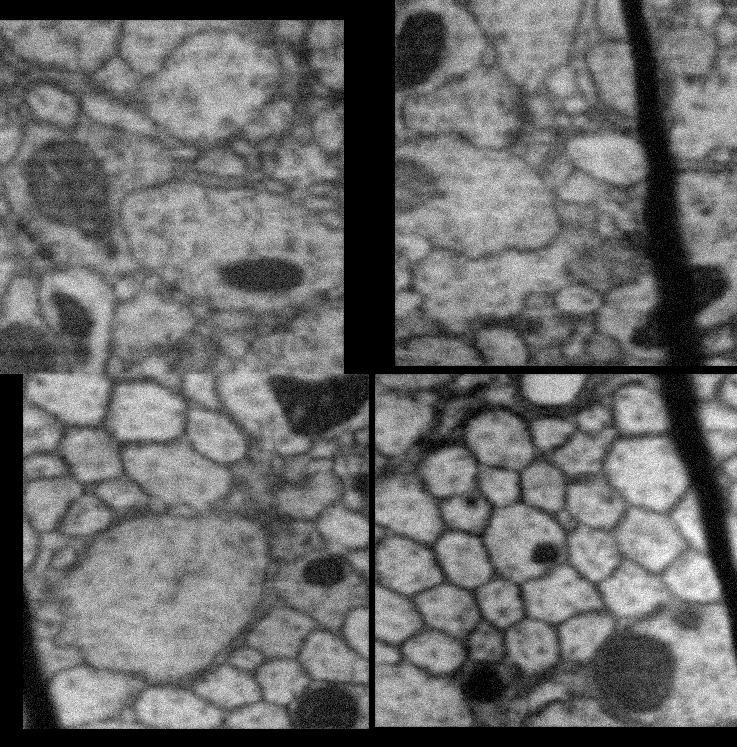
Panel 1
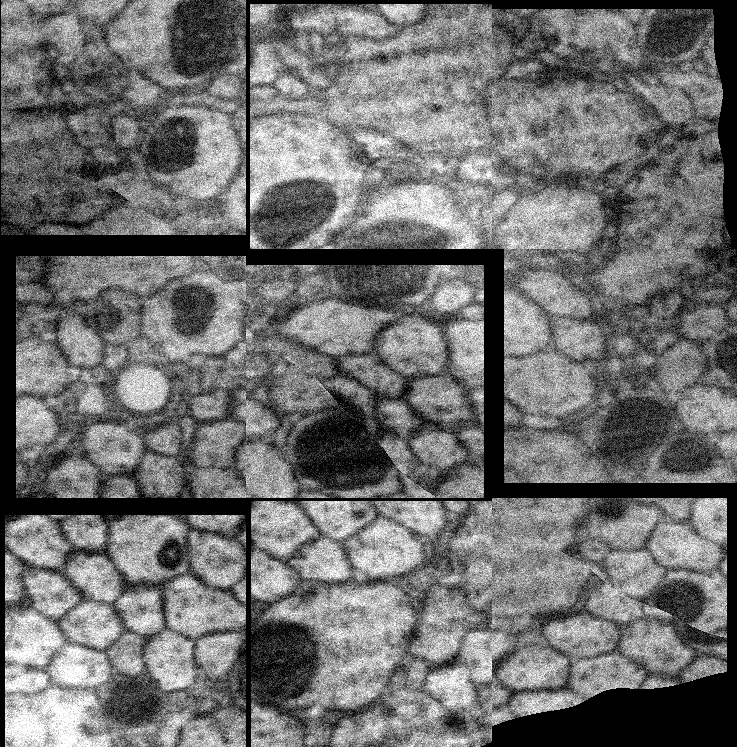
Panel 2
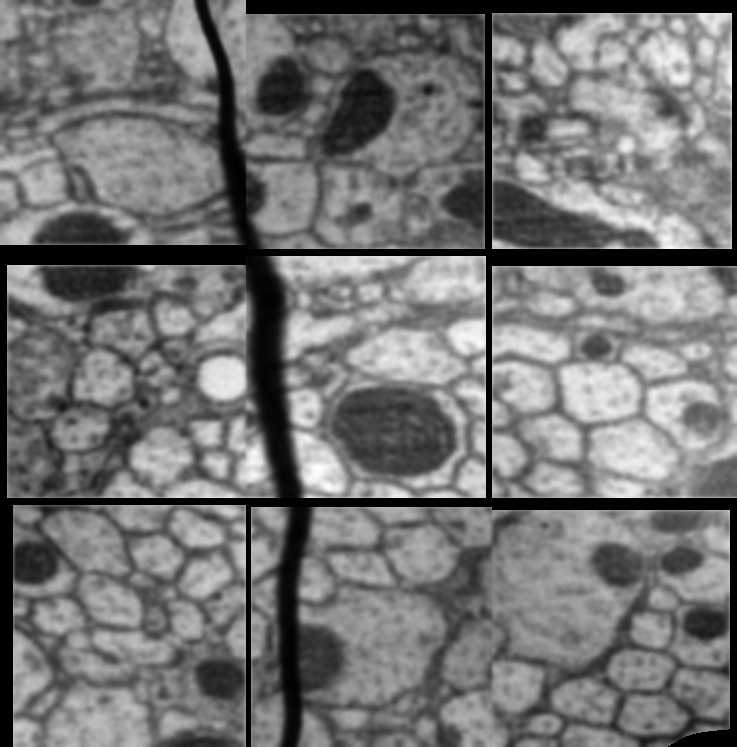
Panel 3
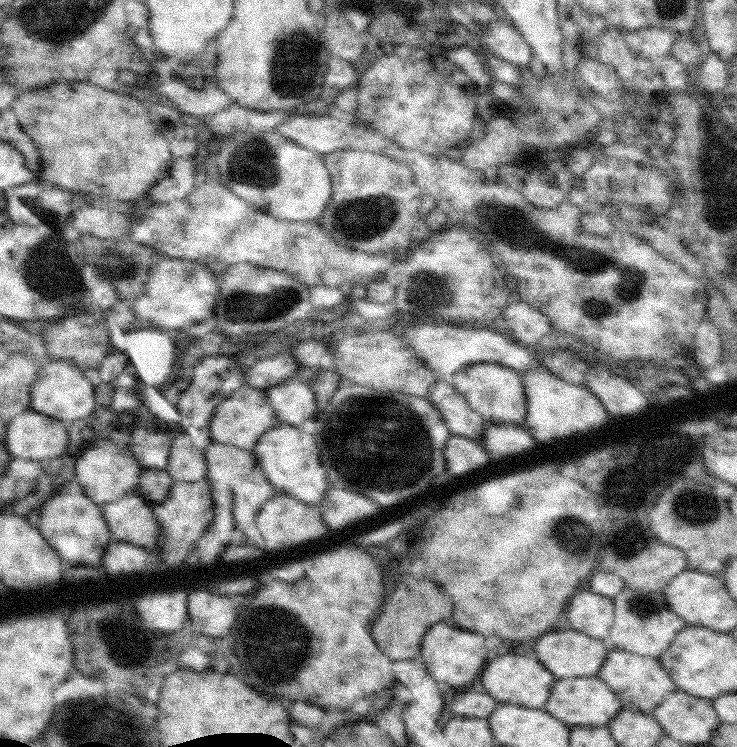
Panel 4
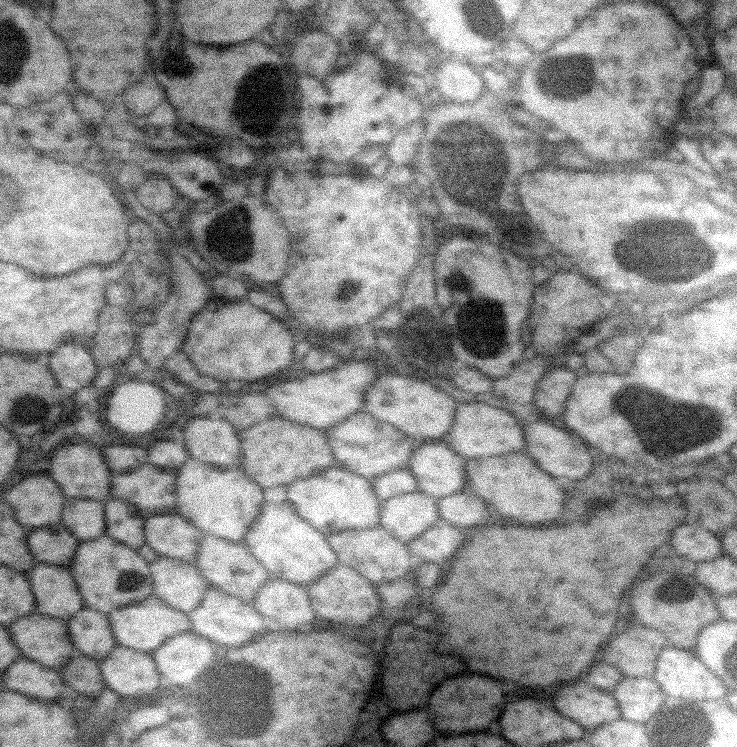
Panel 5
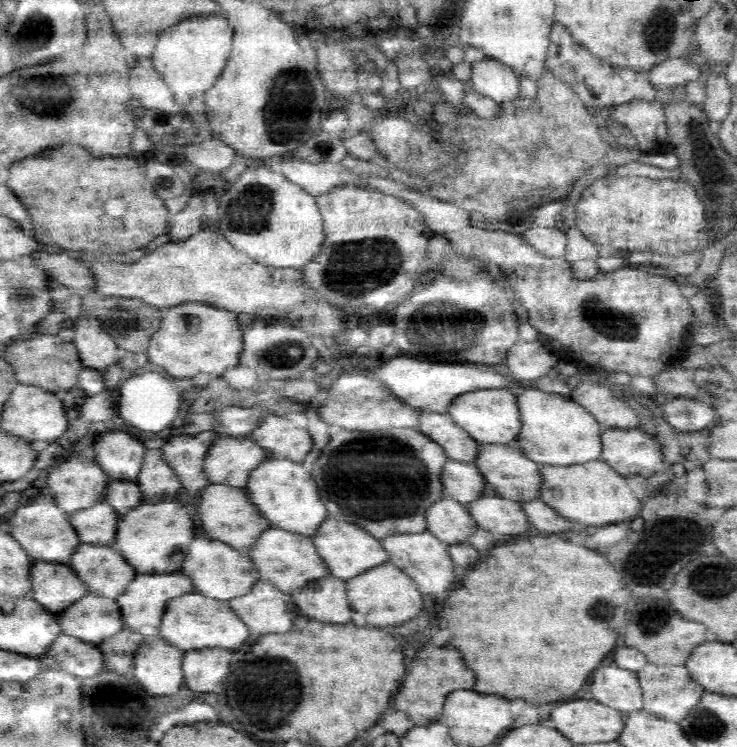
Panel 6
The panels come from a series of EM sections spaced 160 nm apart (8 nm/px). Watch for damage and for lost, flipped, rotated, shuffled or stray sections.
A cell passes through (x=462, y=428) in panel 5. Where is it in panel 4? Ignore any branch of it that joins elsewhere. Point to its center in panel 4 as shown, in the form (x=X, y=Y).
(x=562, y=417)

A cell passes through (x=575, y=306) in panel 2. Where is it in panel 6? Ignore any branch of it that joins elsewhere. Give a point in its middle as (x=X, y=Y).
(x=612, y=412)

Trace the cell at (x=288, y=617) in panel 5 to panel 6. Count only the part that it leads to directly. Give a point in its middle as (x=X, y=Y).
(x=327, y=600)

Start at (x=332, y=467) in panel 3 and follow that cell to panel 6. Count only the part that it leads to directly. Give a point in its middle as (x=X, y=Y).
(x=287, y=492)

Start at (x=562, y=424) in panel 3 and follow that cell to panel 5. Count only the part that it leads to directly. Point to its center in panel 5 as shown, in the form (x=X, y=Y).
(x=442, y=472)

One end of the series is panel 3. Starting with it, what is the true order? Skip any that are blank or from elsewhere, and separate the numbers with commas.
3, 4, 6, 2, 1, 5

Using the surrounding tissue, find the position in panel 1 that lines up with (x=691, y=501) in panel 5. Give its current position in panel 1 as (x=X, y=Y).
(x=331, y=485)

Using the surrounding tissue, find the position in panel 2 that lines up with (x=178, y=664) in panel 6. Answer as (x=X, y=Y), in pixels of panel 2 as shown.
(x=196, y=653)

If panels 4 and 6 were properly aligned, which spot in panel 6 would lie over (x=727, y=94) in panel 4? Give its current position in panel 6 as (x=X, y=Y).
(x=726, y=118)

